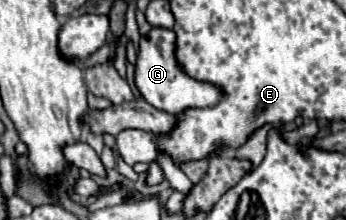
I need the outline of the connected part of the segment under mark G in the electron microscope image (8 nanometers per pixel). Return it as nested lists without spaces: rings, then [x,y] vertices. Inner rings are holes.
[[[152,28],[146,36],[140,38],[140,52],[136,60],[136,78],[134,78],[140,94],[156,110],[162,110],[168,114],[180,114],[188,108],[216,106],[224,98],[224,92],[216,84],[190,78],[178,66],[174,58],[174,38],[176,34],[168,28]]]

